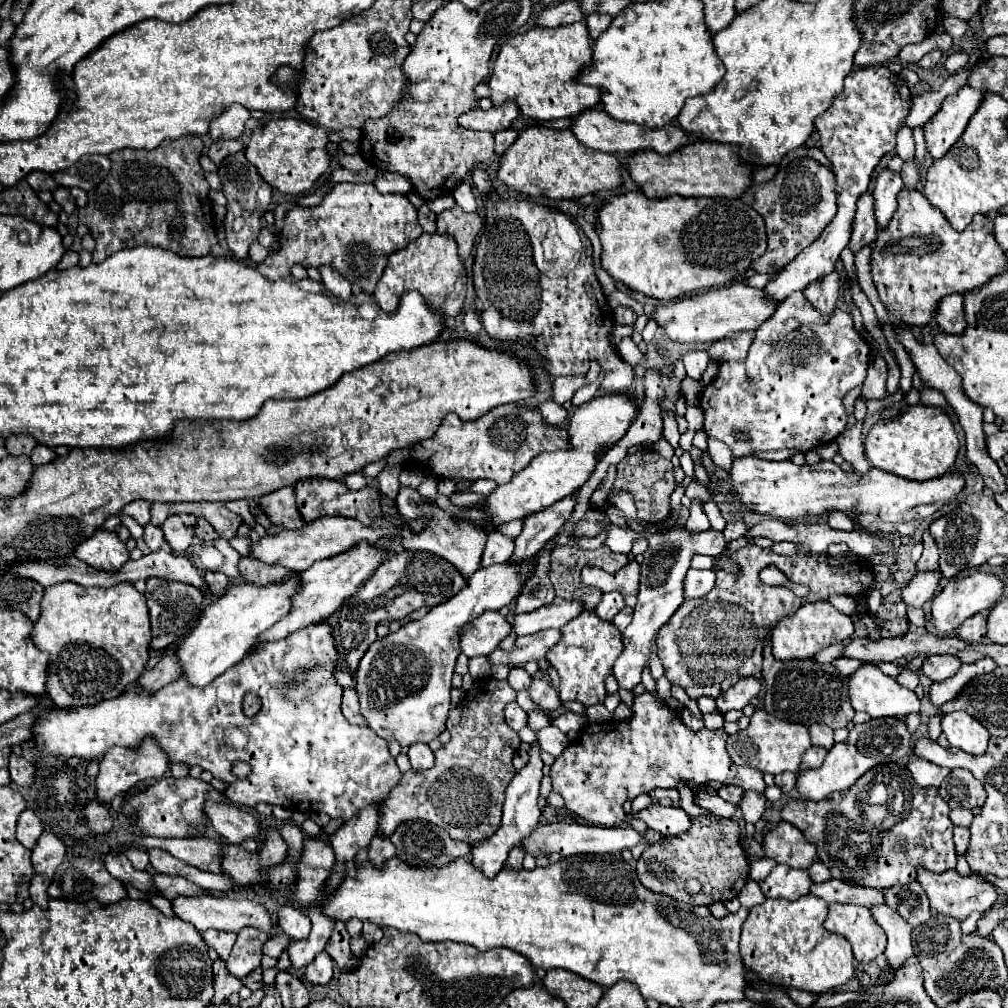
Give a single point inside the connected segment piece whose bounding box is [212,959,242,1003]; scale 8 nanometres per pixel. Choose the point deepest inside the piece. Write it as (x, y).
(225, 984)

